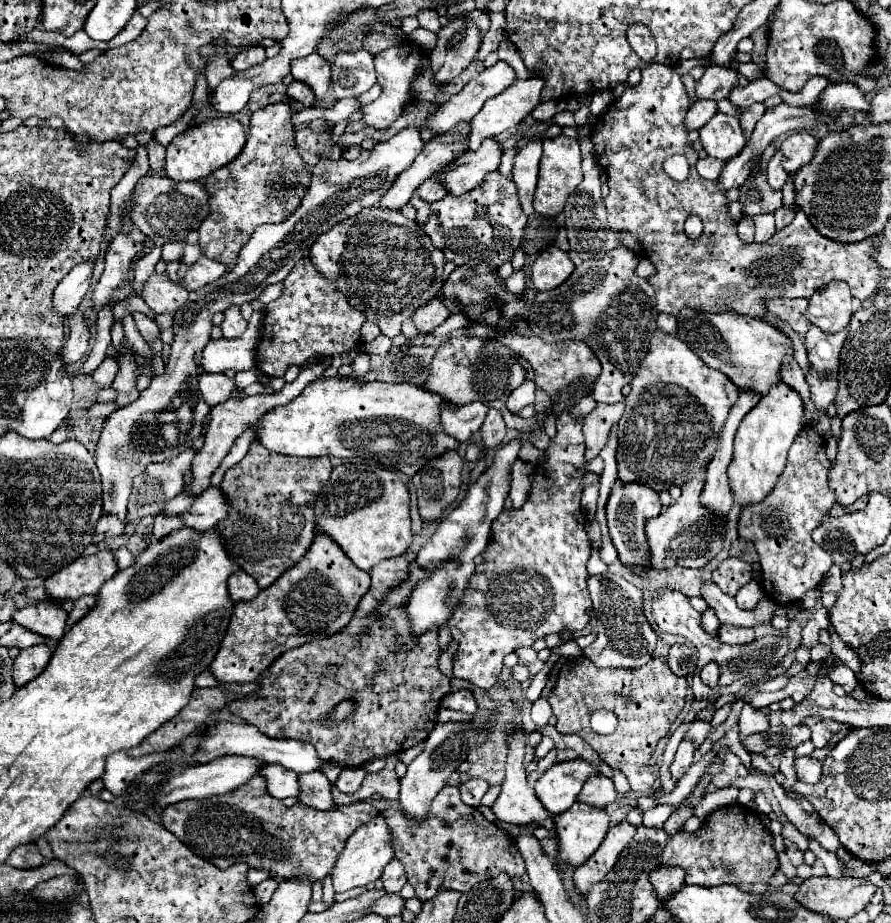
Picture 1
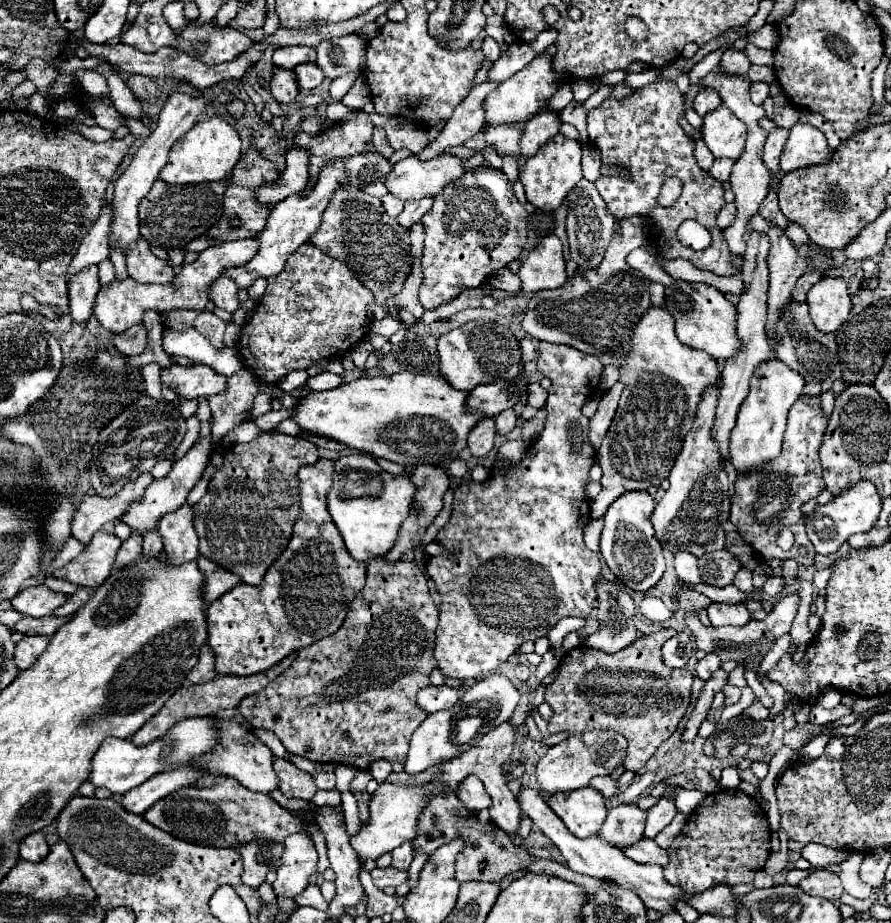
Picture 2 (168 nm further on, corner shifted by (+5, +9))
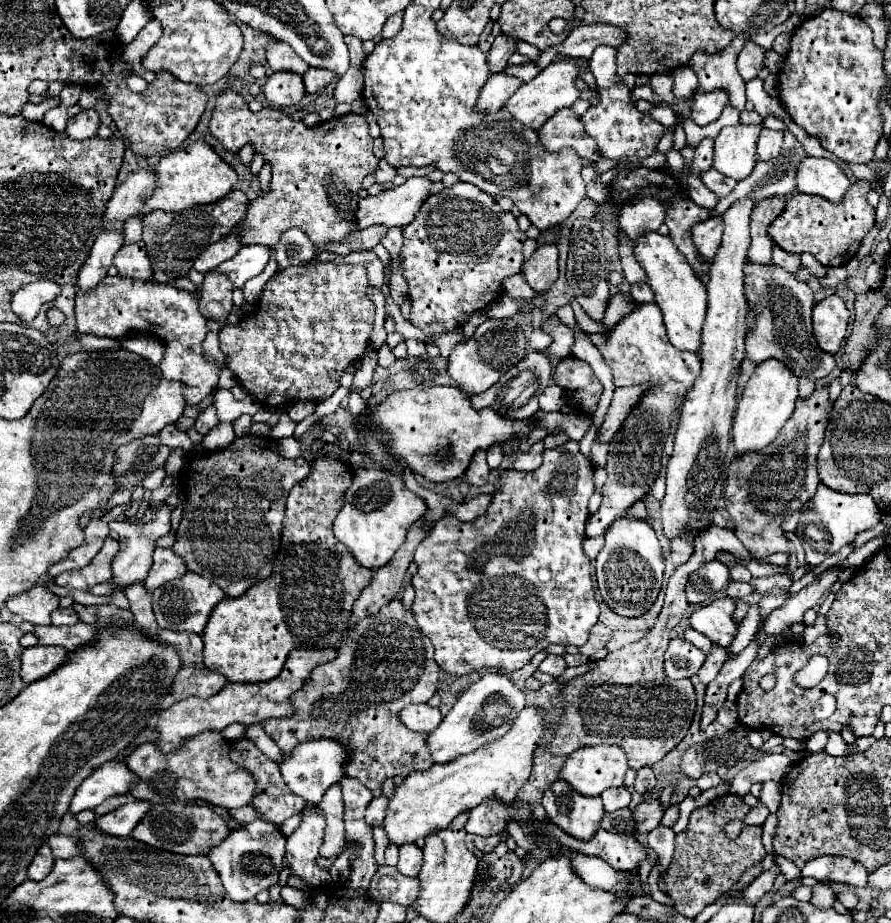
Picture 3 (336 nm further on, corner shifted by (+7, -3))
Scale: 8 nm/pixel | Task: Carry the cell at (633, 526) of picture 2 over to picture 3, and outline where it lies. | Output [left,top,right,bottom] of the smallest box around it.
[595,516,663,616]

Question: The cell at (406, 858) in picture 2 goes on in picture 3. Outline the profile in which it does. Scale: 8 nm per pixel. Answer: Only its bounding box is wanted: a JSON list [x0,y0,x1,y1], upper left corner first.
[397,844,423,878]

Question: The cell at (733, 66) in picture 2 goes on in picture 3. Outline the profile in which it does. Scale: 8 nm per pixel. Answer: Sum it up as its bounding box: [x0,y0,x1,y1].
[737,40,765,80]

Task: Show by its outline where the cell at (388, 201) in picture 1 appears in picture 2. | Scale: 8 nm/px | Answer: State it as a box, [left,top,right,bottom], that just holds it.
[419,82,499,160]

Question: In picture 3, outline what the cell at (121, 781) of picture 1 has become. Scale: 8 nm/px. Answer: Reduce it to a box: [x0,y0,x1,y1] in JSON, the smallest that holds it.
[71,762,141,814]

